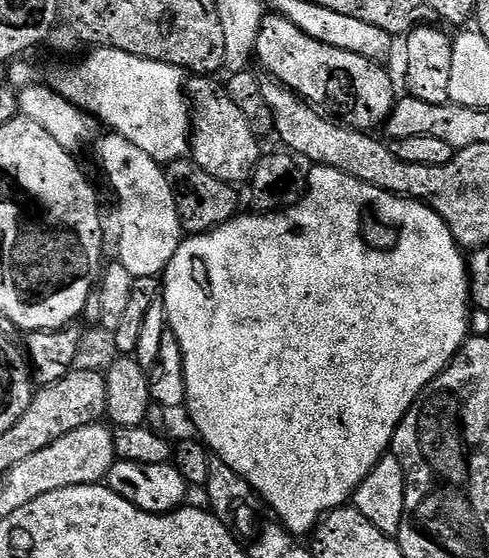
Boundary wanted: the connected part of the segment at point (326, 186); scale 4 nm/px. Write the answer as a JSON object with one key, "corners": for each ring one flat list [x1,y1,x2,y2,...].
{"corners":[[313,166,307,174,307,189,304,198,299,202,294,202,292,206,285,207,284,210,276,212,252,212,253,214,242,213,240,216,232,218,227,224,223,224,214,230,208,230,206,234,194,234,186,237,182,241,181,247,175,252,174,258,167,264,163,273,163,302,165,298,165,314,169,317,168,329,173,333,178,342,181,343,181,365,185,375,185,405,184,409,189,410,189,418,193,421,193,426,198,430,200,441,204,442,206,447,220,461,227,463,251,488,261,497,262,503,274,510,276,517,291,531,298,536,312,535,316,525,325,515,330,514,333,510,338,510,340,506,346,505,352,499,353,494,363,484,363,480,375,468,375,464,380,458,384,458,387,451,392,447,393,437,411,404,449,366,450,360,461,351,461,345,466,338,470,337,469,330,469,310,471,311,471,295,469,293,469,271,467,269,467,258,463,253,462,247,457,245,453,234,449,230,447,223,440,218,436,210,426,206,423,202,417,202,413,198,400,198,397,194,392,194,386,190,375,188,363,180,355,180,355,176,347,176,335,168,326,166]]}

